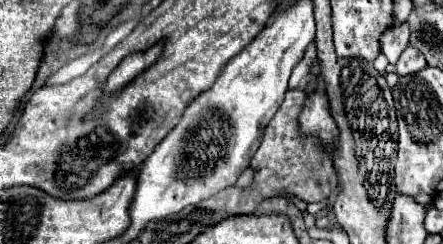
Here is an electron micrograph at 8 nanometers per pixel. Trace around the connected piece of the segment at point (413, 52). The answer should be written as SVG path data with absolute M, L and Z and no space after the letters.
M406 47L404 51L402 51L402 55L400 55L400 59L398 59L398 63L396 63L396 75L400 75L400 77L404 77L404 75L414 75L414 73L418 73L418 71L422 71L426 67L426 59L424 59L424 55L418 51L418 49L414 49L414 47Z

